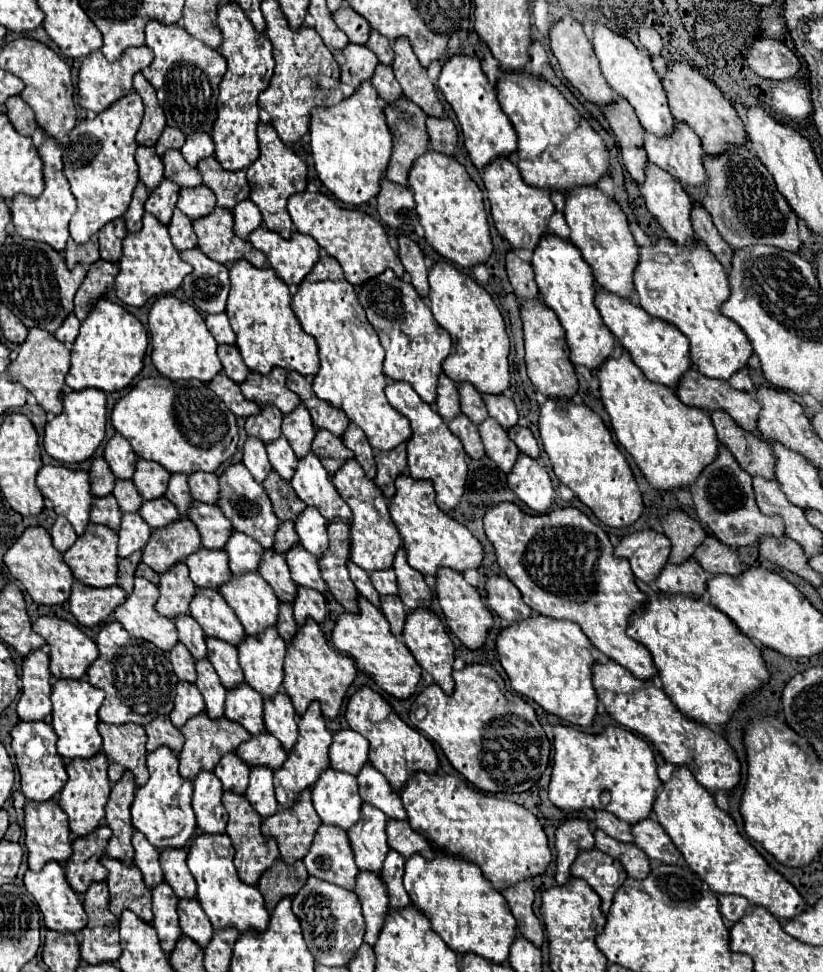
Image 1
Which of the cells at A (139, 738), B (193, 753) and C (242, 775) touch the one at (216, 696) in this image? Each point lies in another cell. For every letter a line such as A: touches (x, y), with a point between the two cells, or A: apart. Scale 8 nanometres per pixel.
A: apart
B: touches (211, 717)
C: apart

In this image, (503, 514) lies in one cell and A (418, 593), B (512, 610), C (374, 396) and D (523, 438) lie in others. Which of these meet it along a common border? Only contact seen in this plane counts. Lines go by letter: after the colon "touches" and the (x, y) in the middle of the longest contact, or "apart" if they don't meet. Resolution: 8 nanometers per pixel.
A: apart
B: touches (519, 592)
C: apart
D: apart

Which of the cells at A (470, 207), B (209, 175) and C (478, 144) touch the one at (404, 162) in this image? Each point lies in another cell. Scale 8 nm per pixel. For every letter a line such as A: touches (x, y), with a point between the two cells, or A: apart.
A: touches (412, 166)
B: apart
C: apart

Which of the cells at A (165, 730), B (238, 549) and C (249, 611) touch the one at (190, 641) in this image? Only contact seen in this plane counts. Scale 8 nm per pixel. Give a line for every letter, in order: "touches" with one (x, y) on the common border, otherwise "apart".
A: apart
B: apart
C: apart

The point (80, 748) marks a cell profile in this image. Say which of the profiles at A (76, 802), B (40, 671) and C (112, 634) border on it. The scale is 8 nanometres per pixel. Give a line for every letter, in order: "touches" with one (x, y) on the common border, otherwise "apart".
A: touches (84, 759)
B: touches (50, 700)
C: touches (102, 691)

